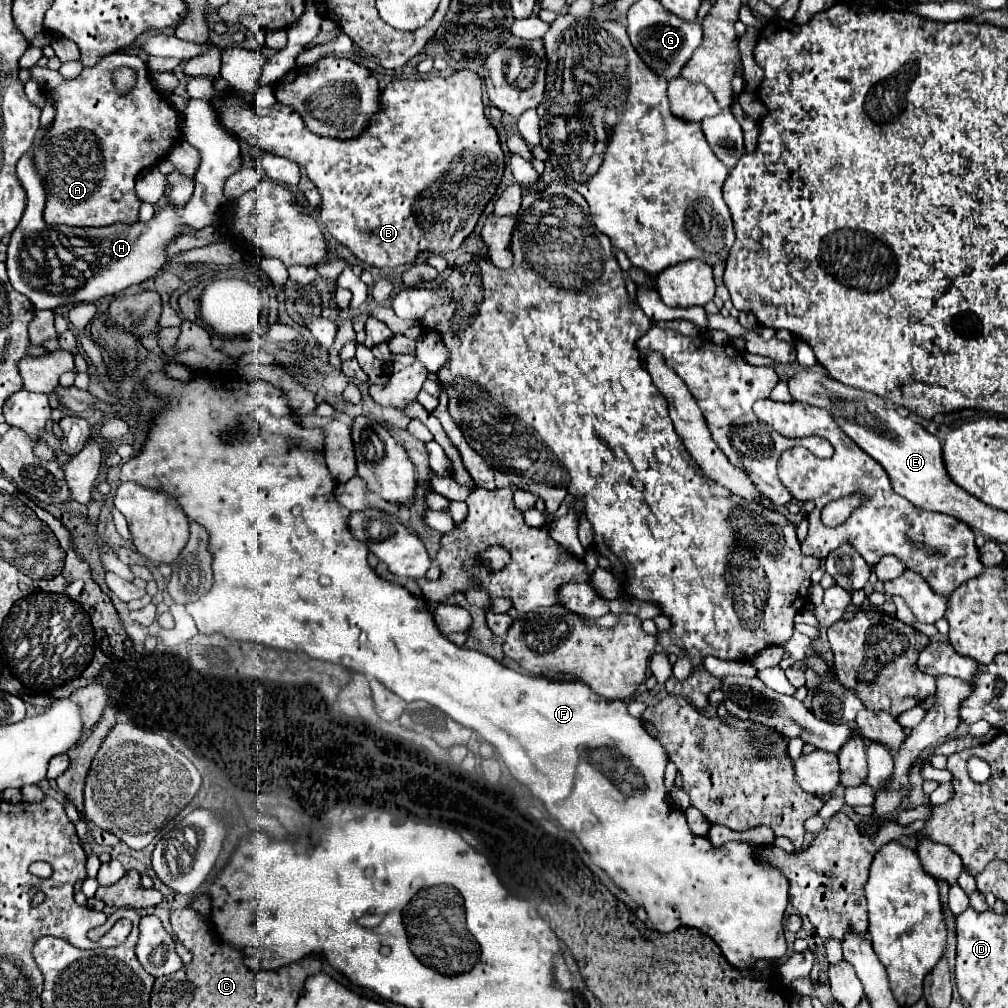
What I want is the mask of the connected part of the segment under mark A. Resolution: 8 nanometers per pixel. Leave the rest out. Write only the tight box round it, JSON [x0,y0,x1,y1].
[30,53,182,227]

